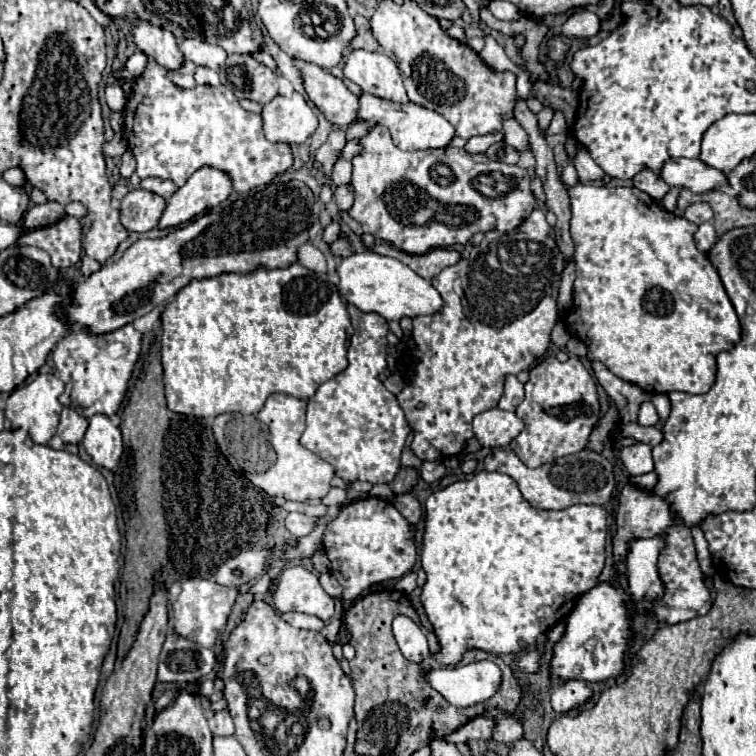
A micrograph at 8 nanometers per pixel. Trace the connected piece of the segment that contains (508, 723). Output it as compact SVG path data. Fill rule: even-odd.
M490 710L486 716L494 718L498 724L496 724L496 732L494 732L494 740L496 742L502 742L502 744L512 744L520 738L524 738L524 728L520 722L516 722L508 712L494 712Z

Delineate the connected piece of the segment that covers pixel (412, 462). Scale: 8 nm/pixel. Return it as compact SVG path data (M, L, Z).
M410 432L410 436L408 436L406 448L404 448L404 452L402 452L402 466L414 466L414 468L418 470L418 468L422 466L422 460L414 456L414 452L410 450L410 442L412 442L412 432Z

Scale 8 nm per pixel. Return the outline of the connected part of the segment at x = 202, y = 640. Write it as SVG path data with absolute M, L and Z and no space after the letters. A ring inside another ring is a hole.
M190 578L182 582L182 592L174 604L174 630L180 636L186 636L188 640L194 640L196 644L202 644L206 648L214 648L220 630L224 628L228 614L232 610L232 604L236 600L238 592L226 586L216 584L214 580L206 578Z

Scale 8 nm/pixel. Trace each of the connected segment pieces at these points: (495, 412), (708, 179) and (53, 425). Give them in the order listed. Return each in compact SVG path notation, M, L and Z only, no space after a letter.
M500 408L486 410L474 418L474 434L484 448L508 446L522 430L522 420L514 412L506 412Z
M670 158L662 168L662 178L668 186L688 188L694 194L710 192L722 184L726 184L726 174L702 164L702 160L688 158Z
M38 374L36 380L28 382L26 386L18 386L6 400L6 408L4 414L10 420L12 428L28 428L30 438L36 444L46 444L58 428L58 420L60 420L60 412L62 412L62 404L58 402L58 396L64 392L64 384L60 378L56 378L54 374Z

